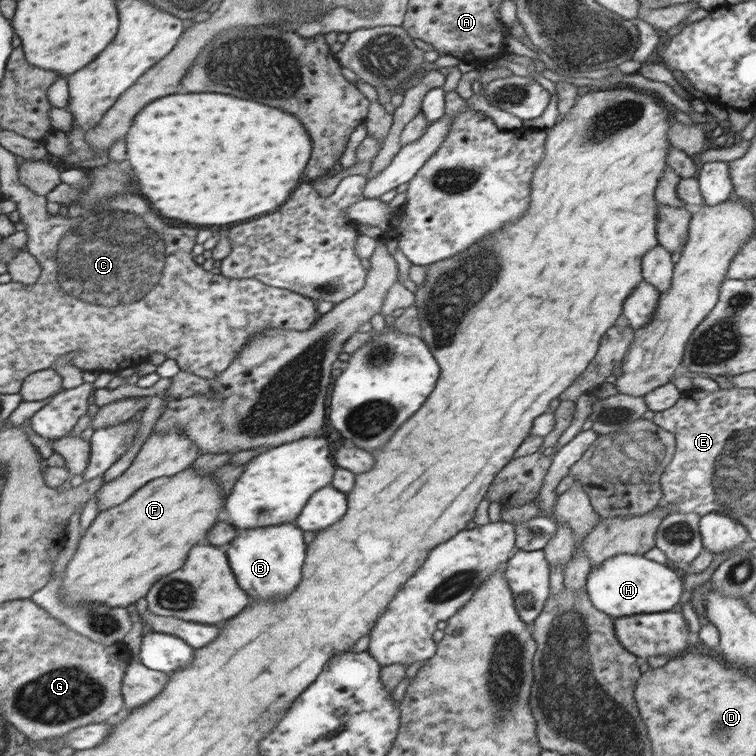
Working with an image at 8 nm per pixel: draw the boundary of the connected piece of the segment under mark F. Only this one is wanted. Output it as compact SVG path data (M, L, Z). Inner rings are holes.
M189 468L176 476L165 476L149 482L127 502L100 512L91 528L80 539L76 552L65 568L65 577L61 583L63 600L71 605L97 603L113 608L135 605L148 596L153 584L183 568L193 546L205 540L209 530L217 524L223 506L223 488L211 473L199 473Z

